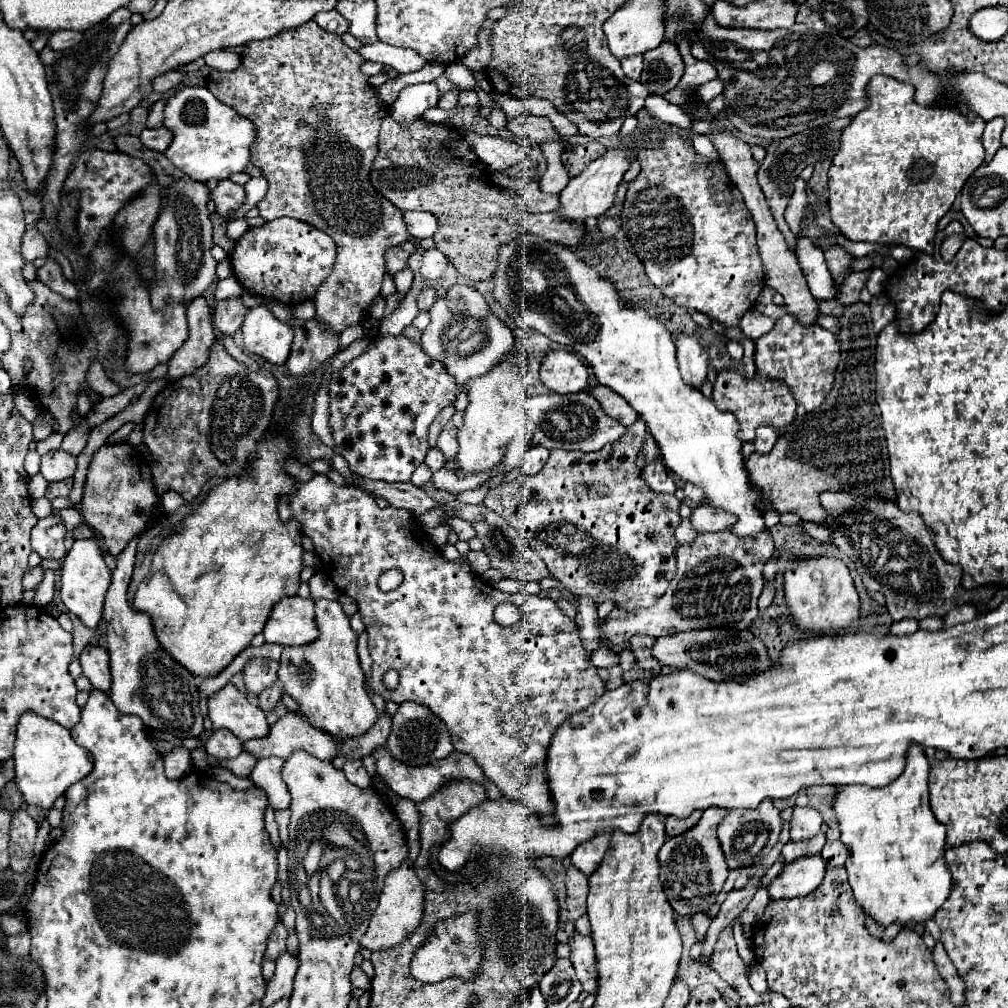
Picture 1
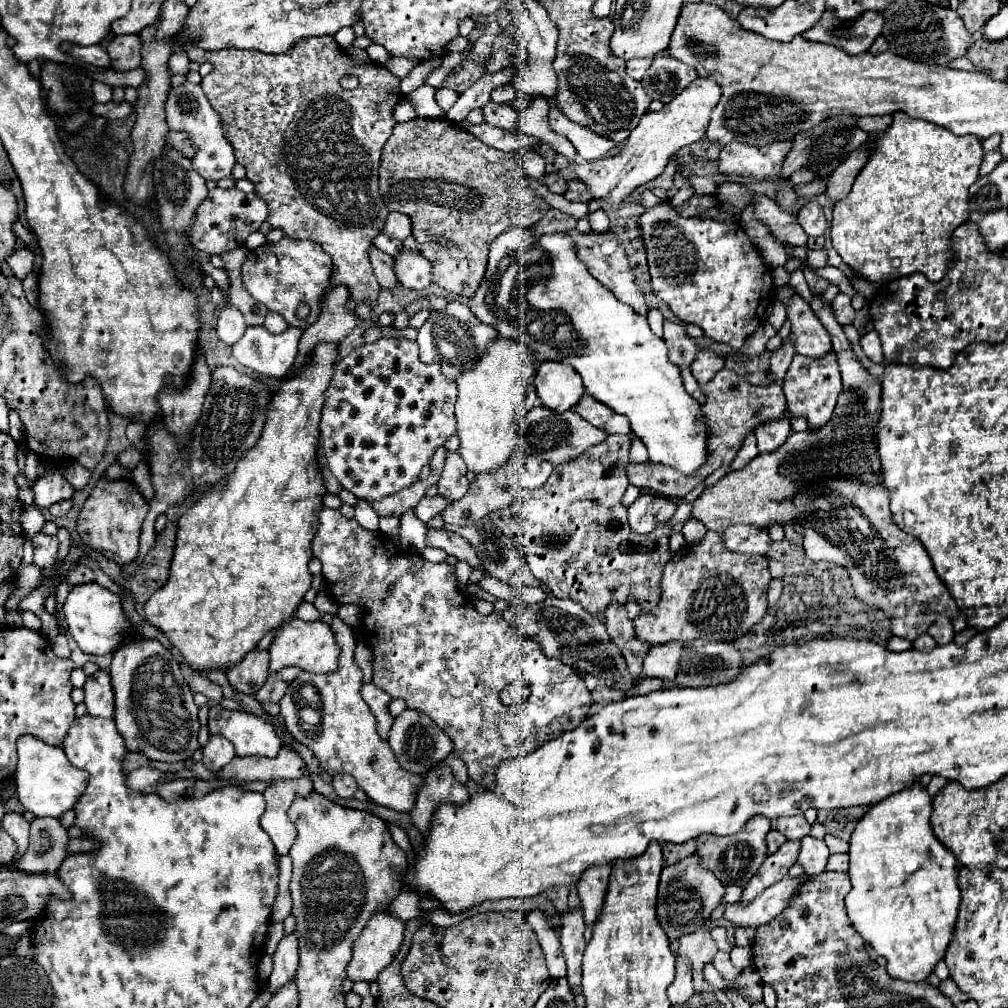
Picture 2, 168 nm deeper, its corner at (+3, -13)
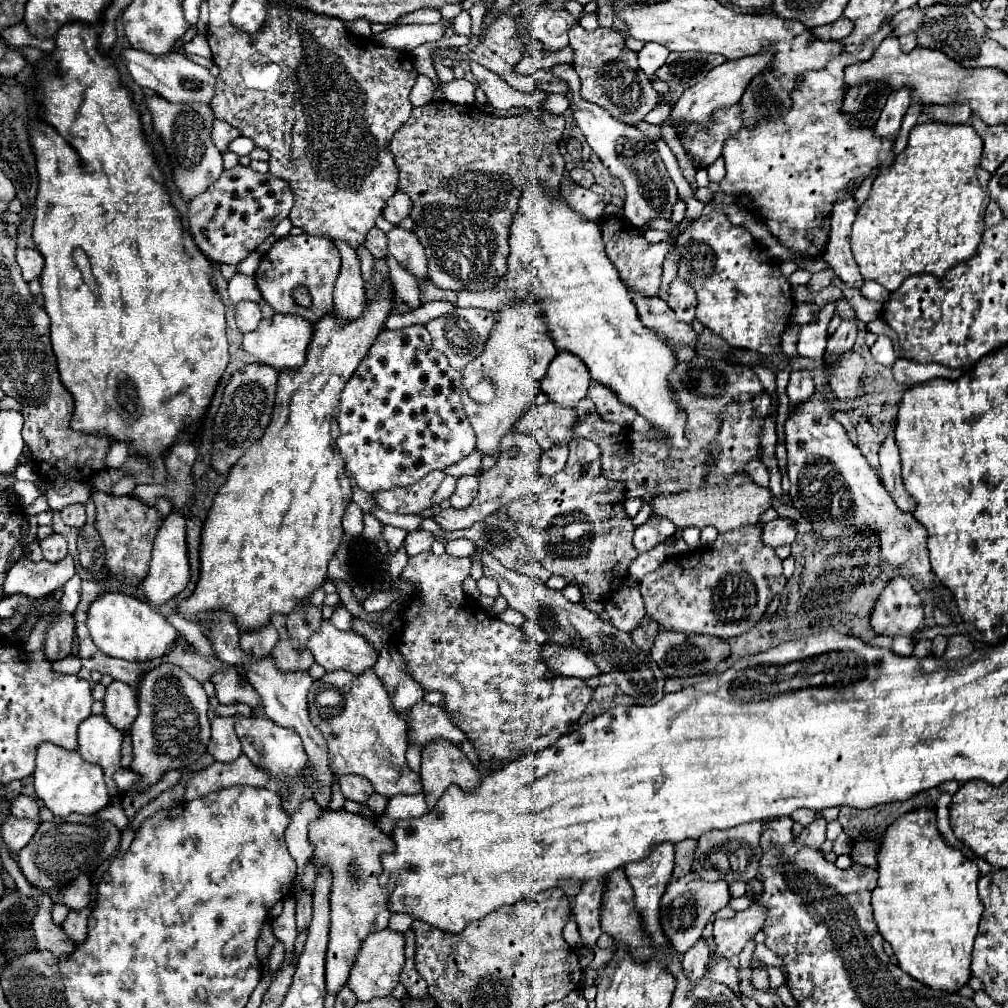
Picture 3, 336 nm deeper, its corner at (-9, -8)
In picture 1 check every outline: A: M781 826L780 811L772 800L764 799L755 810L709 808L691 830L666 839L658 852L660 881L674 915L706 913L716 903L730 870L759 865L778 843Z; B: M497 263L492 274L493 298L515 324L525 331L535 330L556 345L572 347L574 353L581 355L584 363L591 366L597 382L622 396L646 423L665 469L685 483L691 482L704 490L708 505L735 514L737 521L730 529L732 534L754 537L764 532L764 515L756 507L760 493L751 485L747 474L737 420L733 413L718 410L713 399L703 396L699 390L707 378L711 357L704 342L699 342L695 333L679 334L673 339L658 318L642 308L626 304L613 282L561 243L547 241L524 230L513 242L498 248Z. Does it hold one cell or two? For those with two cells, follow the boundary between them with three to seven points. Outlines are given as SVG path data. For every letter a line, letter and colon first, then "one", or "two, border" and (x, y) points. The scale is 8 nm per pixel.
A: two, border (728, 811), (716, 825), (716, 835), (725, 863), (730, 869)
B: two, border (674, 339), (675, 357), (680, 376), (686, 382), (699, 388)

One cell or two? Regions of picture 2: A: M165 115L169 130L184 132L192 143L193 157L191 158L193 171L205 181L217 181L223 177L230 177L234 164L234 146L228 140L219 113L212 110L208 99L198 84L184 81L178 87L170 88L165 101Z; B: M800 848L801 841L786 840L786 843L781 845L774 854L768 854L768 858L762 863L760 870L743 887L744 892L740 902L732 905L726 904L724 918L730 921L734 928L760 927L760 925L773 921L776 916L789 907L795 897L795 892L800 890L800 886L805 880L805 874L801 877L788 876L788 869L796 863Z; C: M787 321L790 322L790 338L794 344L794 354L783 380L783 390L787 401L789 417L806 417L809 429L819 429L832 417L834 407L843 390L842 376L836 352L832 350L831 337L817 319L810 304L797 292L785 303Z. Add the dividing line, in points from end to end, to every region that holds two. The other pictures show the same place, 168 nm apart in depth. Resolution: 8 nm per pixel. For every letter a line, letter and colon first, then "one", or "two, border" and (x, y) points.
A: one
B: two, border (787, 876), (765, 888), (748, 904), (738, 904)
C: two, border (831, 350), (815, 356), (797, 353)

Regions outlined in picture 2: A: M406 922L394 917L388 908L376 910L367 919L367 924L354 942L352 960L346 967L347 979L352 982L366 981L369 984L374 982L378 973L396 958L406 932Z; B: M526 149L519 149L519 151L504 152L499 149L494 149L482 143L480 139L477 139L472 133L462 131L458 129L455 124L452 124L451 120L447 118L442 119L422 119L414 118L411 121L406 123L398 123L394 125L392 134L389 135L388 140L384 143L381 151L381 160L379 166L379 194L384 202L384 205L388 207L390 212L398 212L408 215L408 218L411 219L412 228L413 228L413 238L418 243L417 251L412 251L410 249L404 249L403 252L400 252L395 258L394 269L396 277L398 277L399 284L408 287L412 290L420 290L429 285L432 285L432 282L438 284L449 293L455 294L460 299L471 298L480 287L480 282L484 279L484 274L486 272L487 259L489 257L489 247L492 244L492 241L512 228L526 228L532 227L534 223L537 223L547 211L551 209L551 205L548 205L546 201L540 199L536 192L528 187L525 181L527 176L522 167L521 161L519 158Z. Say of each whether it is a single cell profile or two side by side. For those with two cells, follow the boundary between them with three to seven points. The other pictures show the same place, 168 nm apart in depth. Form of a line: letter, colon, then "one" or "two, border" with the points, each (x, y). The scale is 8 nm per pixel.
A: one
B: two, border (416, 251), (432, 265), (433, 281)

